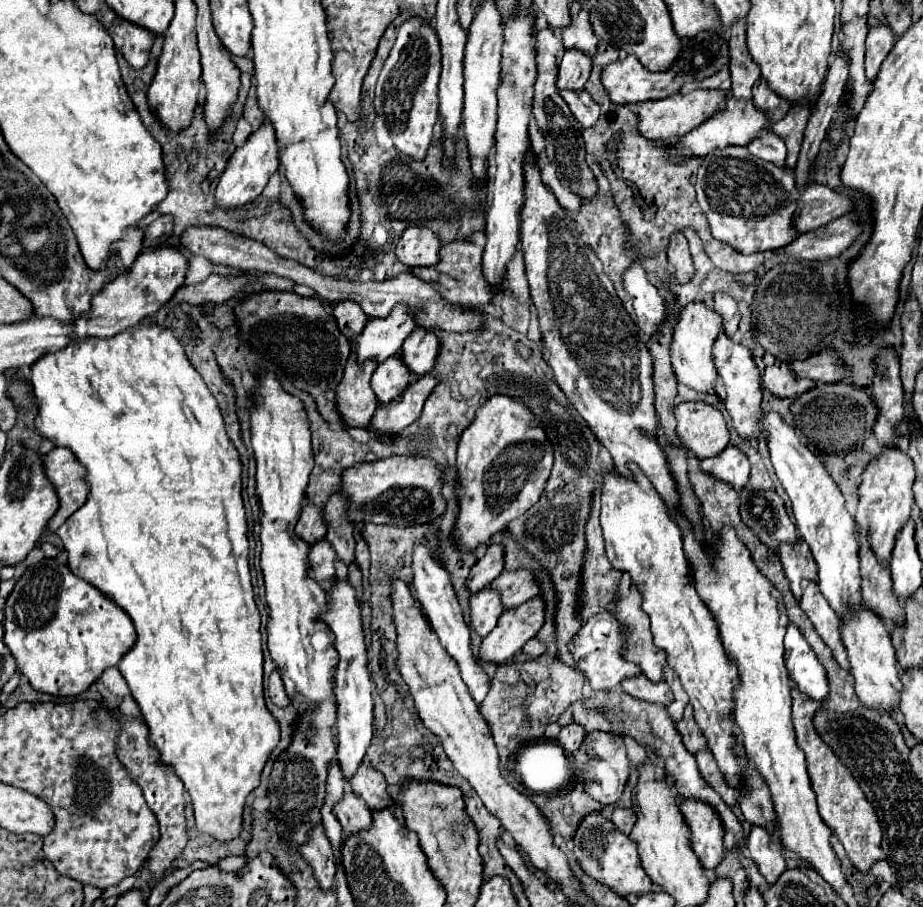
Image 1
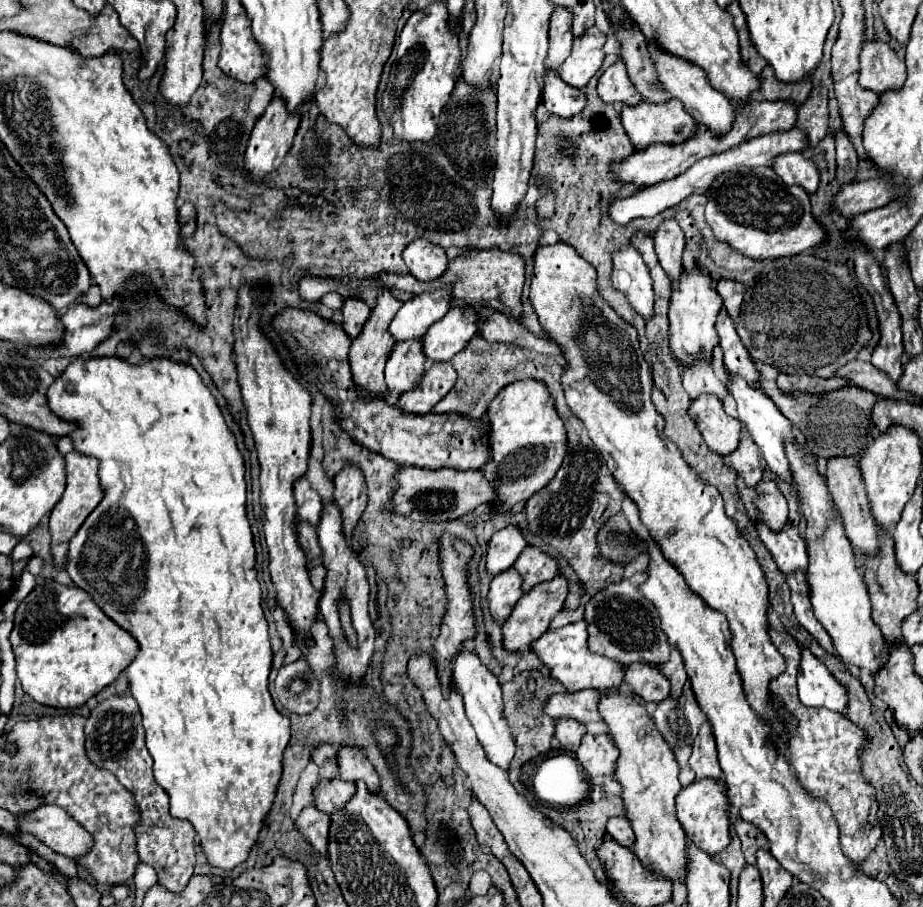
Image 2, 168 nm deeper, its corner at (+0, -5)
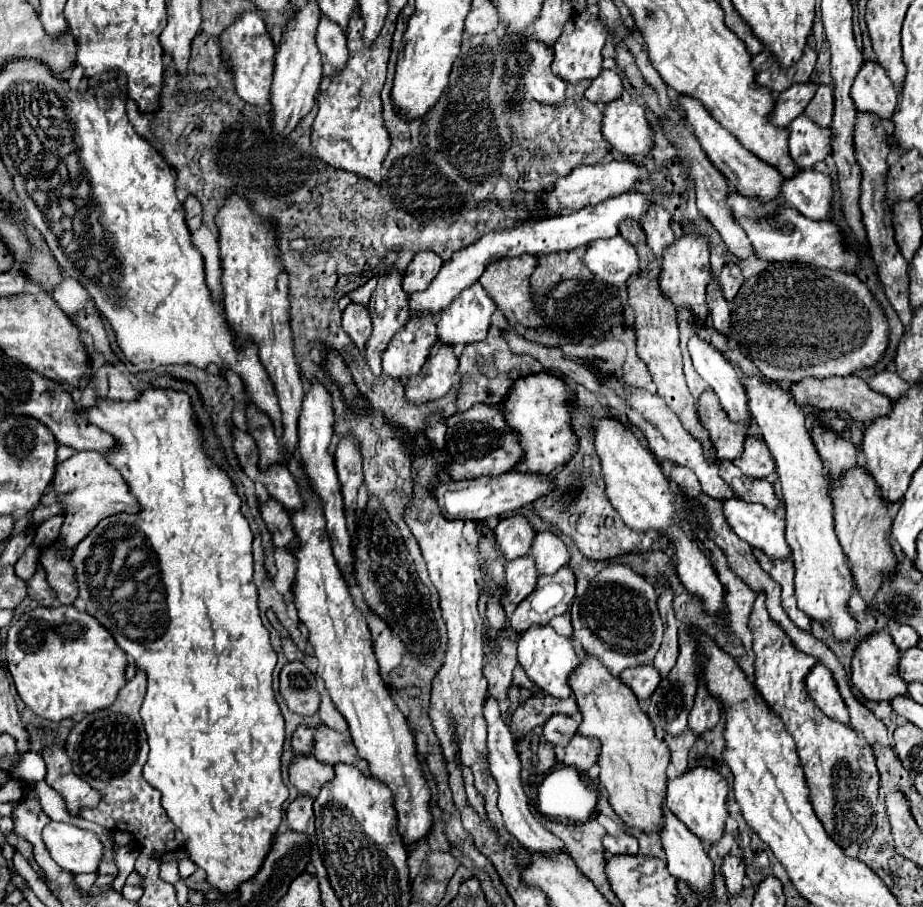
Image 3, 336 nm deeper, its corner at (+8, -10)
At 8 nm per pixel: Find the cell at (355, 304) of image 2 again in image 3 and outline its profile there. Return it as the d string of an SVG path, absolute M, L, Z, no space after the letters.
M349 303L347 309L343 311L341 327L345 329L345 333L349 333L349 337L353 339L353 343L359 349L363 349L365 341L371 335L371 319L369 319L367 307L357 305L357 303Z

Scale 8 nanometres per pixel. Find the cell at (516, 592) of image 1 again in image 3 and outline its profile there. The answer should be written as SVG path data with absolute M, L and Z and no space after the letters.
M537 533L529 555L535 559L539 575L553 575L569 561L565 543L551 533Z

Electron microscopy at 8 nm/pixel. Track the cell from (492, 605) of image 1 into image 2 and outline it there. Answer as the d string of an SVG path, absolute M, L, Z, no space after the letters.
M509 568L509 570L497 574L491 582L489 596L487 596L493 616L497 620L505 620L523 594L525 594L523 592L523 580L515 568Z

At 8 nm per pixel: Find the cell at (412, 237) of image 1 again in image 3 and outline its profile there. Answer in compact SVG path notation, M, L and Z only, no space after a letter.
M421 251L417 253L405 275L403 275L403 289L407 293L415 293L415 291L425 291L429 287L429 283L433 281L433 277L439 273L443 261L439 255L435 255L433 251Z

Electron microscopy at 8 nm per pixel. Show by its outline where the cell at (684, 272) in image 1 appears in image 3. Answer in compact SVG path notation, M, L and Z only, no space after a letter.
M653 205L649 209L649 213L641 219L641 227L645 231L647 237L647 245L651 247L653 255L657 259L661 259L663 251L675 243L673 237L673 229L671 229L671 215L661 207L661 205Z

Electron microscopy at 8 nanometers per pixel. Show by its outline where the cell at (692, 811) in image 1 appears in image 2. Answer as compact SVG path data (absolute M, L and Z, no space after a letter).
M701 778L695 780L693 784L681 788L681 792L677 794L677 818L681 822L681 826L685 828L689 840L693 844L697 844L697 848L709 852L711 856L717 856L731 840L729 836L729 800L727 800L727 784L719 782L719 780L711 780L711 778Z

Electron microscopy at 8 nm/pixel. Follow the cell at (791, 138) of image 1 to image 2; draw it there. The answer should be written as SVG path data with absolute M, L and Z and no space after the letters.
M815 86L811 96L799 108L797 128L809 132L809 148L817 146L819 140L829 132L829 110L827 110L827 88Z

